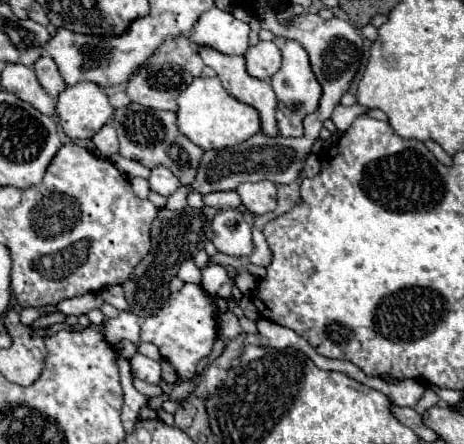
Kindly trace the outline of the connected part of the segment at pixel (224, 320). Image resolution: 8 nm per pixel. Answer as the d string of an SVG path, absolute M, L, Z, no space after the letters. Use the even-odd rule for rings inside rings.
M225 313L225 315L221 315L219 317L219 339L223 339L223 341L227 341L227 339L233 339L235 335L239 335L243 329L239 327L239 321L237 321L237 317L233 315L233 313Z

